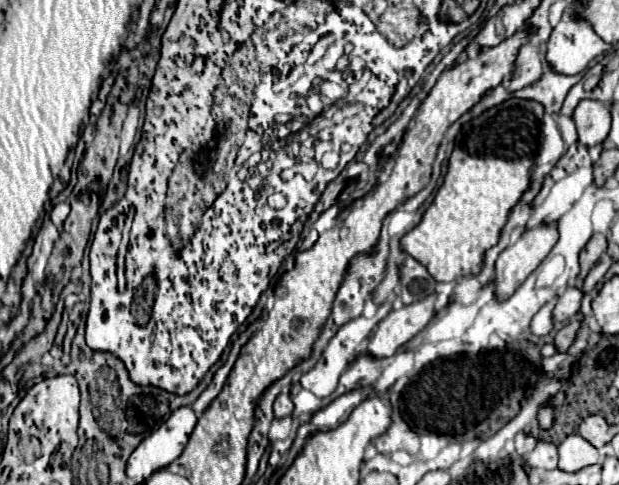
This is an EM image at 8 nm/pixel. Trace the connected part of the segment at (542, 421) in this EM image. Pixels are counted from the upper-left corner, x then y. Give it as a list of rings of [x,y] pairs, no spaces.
[[[543,403],[543,407],[539,409],[537,419],[539,419],[539,425],[541,425],[543,429],[549,429],[551,423],[553,423],[553,409],[551,409],[547,403]]]

